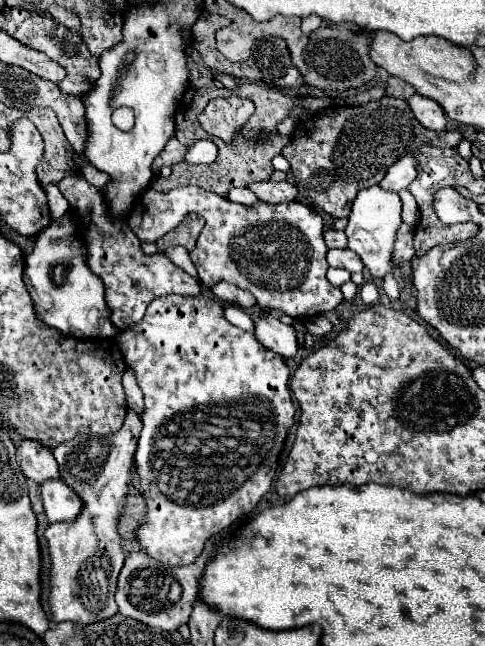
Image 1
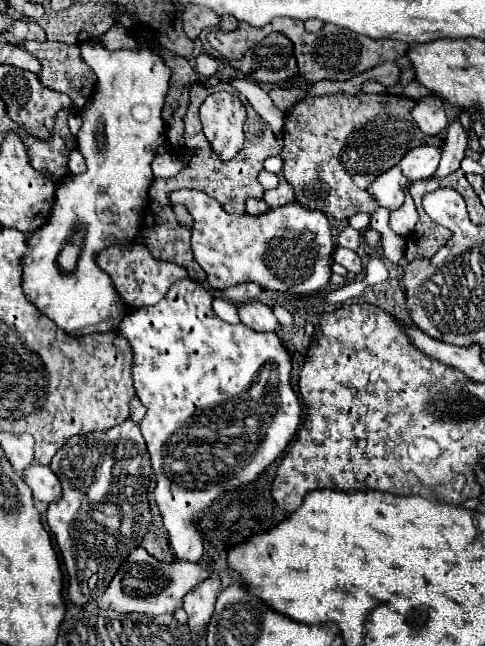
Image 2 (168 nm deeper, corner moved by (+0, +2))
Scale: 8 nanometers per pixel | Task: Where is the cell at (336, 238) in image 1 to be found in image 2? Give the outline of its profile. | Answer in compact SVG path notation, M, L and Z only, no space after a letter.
M345 227L345 229L341 231L341 235L339 235L337 241L339 241L339 245L343 245L343 247L347 247L347 249L357 251L359 245L361 245L361 233L355 231L353 227Z

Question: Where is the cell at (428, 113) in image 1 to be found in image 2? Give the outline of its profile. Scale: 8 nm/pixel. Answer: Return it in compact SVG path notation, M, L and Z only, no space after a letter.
M431 95L417 101L417 105L411 109L411 117L425 135L439 135L447 127L443 103Z

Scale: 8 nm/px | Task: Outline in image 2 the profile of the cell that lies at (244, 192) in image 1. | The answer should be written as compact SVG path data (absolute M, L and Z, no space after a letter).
M247 199L247 213L249 215L263 215L267 213L267 203L263 199Z

